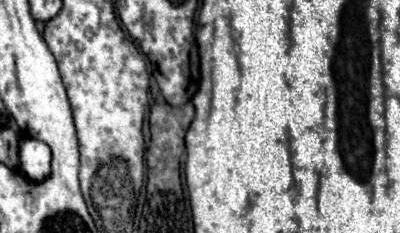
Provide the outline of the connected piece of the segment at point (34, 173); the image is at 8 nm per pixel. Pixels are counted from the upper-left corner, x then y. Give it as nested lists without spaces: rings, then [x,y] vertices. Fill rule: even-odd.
[[[32,137],[22,139],[20,143],[20,163],[22,171],[26,171],[26,177],[32,181],[44,181],[50,175],[50,149],[42,141],[36,141]]]

